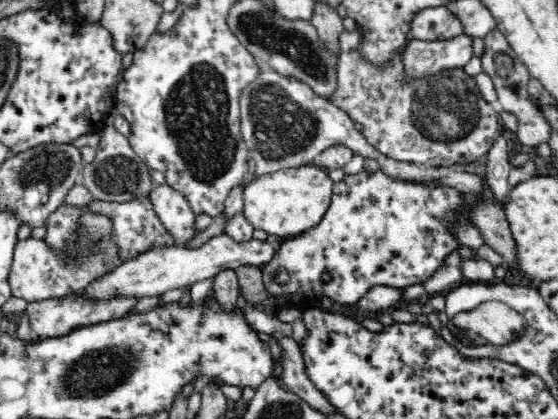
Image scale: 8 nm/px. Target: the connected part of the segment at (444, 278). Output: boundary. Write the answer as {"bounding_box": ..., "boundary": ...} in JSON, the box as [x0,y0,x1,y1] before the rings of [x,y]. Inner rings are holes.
{"bounding_box":[423,250,463,297],"boundary":[[[455,250],[453,253],[447,254],[445,262],[423,284],[426,297],[463,285],[463,271],[461,271],[461,255],[459,251]]]}

